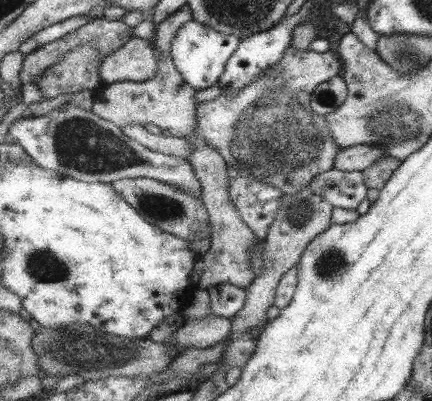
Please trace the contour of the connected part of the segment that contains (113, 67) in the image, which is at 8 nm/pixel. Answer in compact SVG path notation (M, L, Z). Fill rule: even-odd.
M134 37L128 44L106 58L101 66L105 85L121 81L146 82L154 79L160 69L159 59L150 40Z

